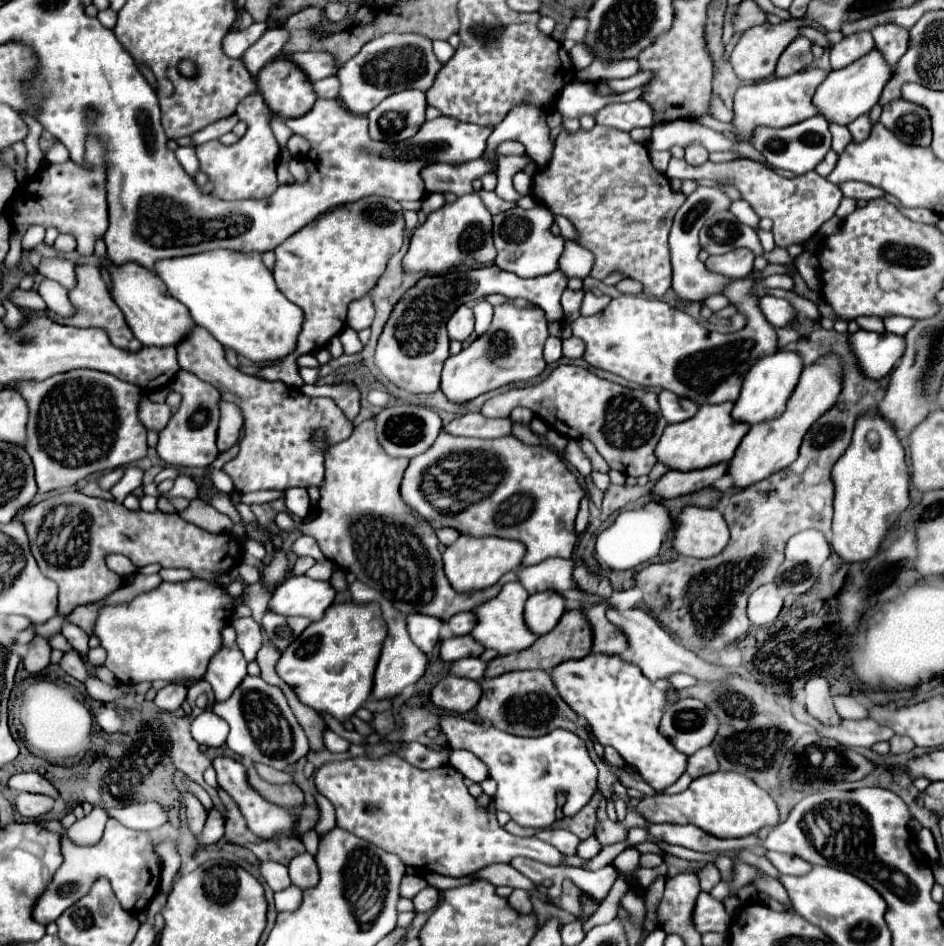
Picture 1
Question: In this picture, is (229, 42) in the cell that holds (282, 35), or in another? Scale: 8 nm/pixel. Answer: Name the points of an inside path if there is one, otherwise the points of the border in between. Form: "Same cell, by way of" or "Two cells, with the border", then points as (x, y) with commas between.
Two cells, with the border (242, 58), (242, 55), (254, 43), (257, 43), (258, 39), (261, 39), (262, 35), (265, 35), (271, 26)

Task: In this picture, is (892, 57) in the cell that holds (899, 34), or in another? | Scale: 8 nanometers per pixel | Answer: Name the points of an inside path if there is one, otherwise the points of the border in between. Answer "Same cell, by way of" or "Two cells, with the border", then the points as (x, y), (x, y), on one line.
Same cell, by way of (900, 51)

